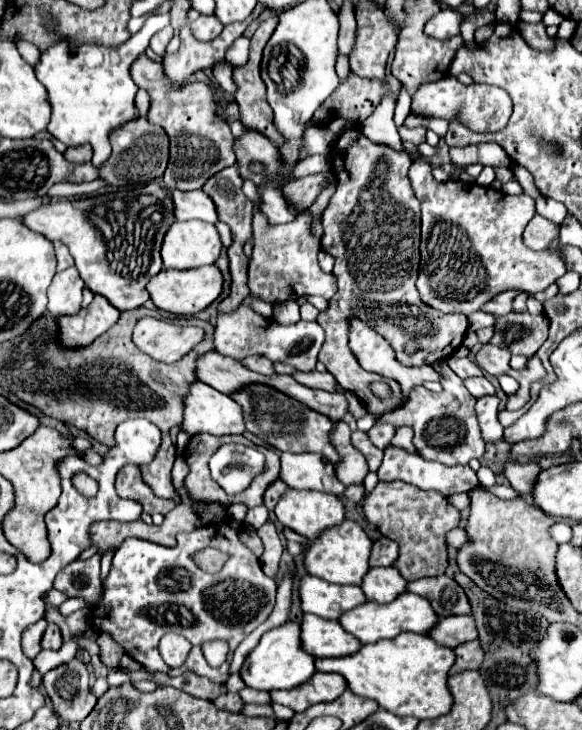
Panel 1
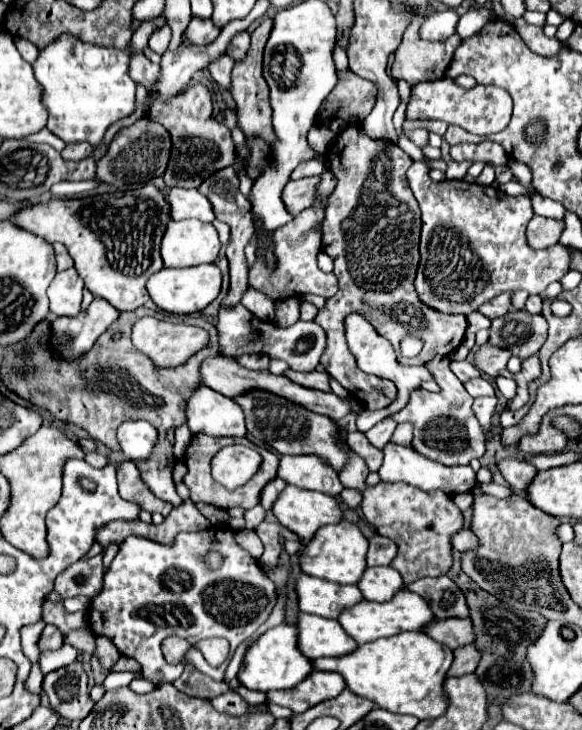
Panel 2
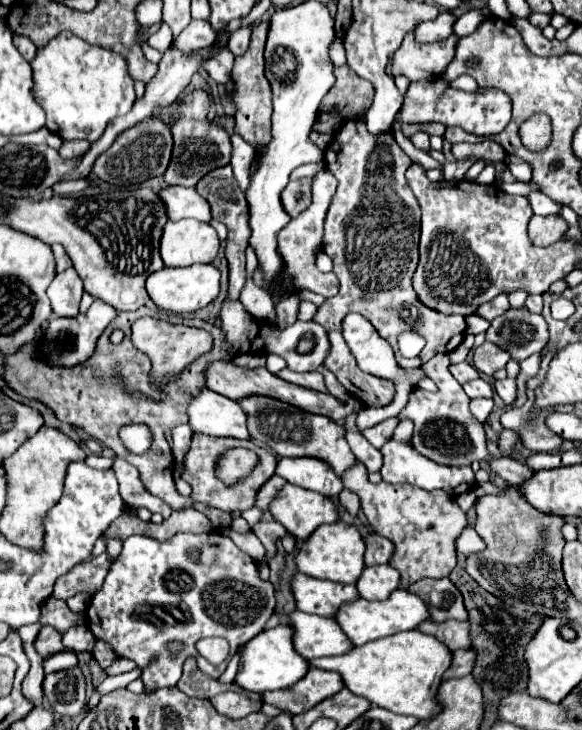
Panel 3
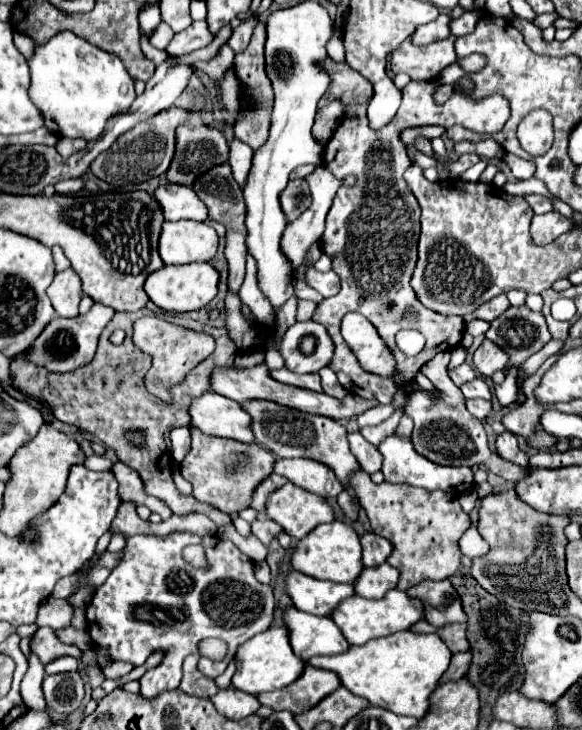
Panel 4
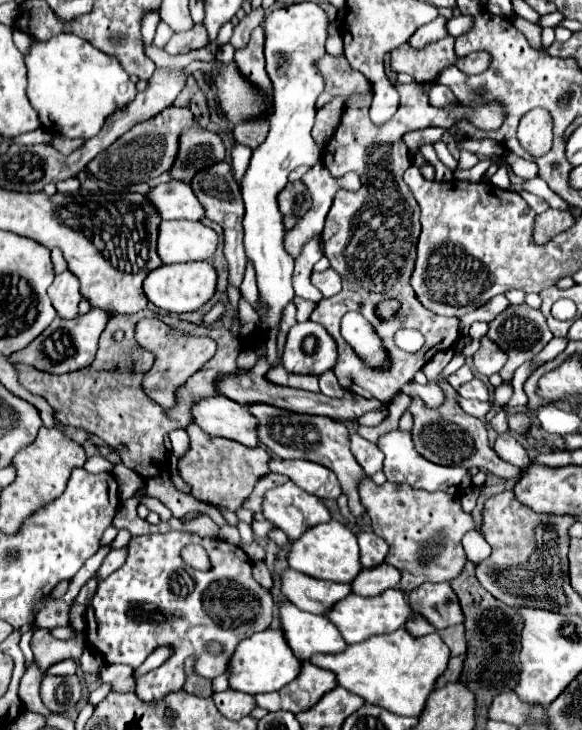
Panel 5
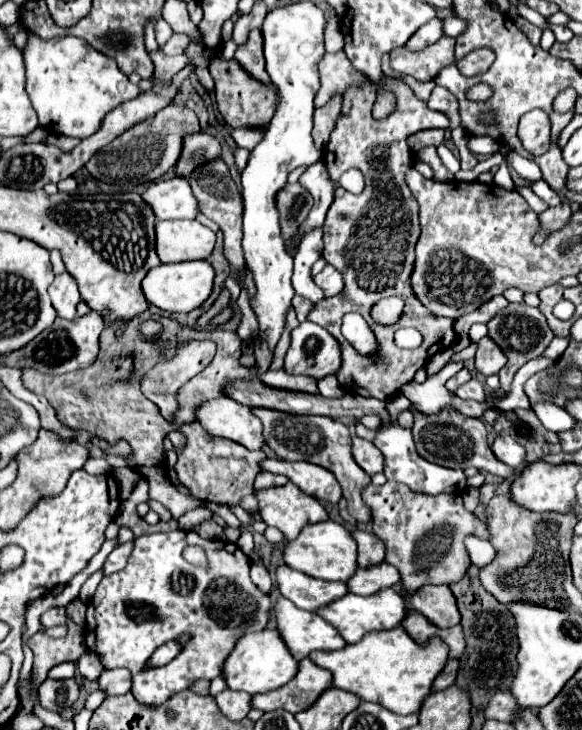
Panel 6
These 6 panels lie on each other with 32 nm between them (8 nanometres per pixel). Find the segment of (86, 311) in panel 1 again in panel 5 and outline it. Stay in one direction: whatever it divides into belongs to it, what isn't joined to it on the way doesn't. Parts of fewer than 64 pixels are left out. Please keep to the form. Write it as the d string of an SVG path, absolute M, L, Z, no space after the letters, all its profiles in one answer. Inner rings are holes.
M90 308L88 314L72 318L72 320L64 320L64 318L54 318L52 324L22 352L16 352L10 356L10 362L22 362L22 364L30 364L38 370L50 372L50 374L66 374L66 372L74 372L80 370L88 364L92 364L92 358L96 356L98 350L98 338L106 326L106 322L110 320L112 312L104 310L104 308Z

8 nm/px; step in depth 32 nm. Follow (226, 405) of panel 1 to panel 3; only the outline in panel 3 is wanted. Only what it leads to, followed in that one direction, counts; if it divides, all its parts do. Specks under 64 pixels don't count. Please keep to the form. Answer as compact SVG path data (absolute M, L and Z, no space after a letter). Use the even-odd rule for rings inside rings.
M202 388L200 394L190 400L188 418L188 424L194 432L240 440L250 438L246 428L246 414L242 412L240 404L208 388Z

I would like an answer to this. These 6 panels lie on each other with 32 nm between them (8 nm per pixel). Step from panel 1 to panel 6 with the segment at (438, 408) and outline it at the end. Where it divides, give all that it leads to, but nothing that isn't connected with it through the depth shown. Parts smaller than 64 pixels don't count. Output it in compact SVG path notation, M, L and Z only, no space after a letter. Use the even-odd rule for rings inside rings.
M448 348L448 350L440 350L440 352L426 364L426 374L428 374L428 376L436 376L436 374L450 362L452 354L454 354L452 348ZM410 406L412 414L414 414L414 426L412 426L412 434L414 434L414 444L416 450L422 458L426 458L432 464L440 464L446 468L478 468L484 472L490 472L494 476L500 478L510 478L516 474L516 468L500 462L488 440L486 440L486 426L480 418L470 418L464 416L462 412L458 412L452 406L442 408L438 414L420 414L420 410L416 410L414 406Z

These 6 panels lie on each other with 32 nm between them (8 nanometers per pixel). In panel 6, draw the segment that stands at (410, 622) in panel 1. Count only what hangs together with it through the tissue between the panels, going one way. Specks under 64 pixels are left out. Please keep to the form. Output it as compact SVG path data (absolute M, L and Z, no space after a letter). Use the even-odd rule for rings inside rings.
M388 588L388 590L380 590L380 594L374 594L374 596L346 594L344 598L332 602L324 610L320 610L318 614L322 618L326 618L342 634L346 644L354 644L354 642L360 642L368 632L392 630L392 628L400 626L402 620L408 616L408 608L406 608L404 596L398 590Z

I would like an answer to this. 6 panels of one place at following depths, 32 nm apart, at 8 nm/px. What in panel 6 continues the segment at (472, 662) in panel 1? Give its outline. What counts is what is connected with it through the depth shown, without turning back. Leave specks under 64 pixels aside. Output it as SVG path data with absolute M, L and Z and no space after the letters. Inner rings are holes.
M450 658L448 662L446 662L446 668L438 674L438 678L434 680L434 686L432 686L432 690L436 692L436 690L444 690L444 688L448 688L450 684L454 684L454 680L456 680L456 674L458 674L458 664L460 664L460 660L458 658Z

